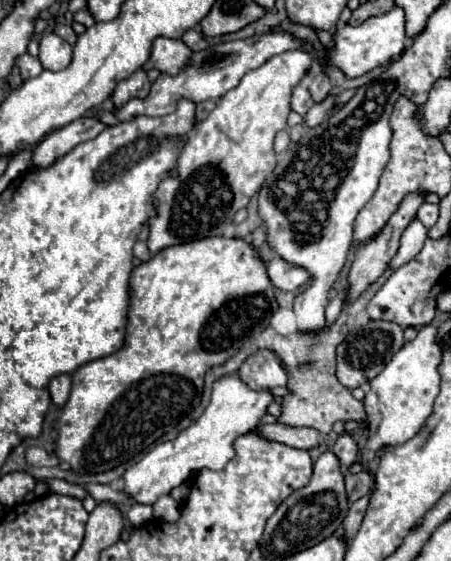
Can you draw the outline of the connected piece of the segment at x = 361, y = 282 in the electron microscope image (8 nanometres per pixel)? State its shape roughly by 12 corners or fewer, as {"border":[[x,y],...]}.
{"border":[[409,194],[385,228],[355,254],[345,304],[353,304],[387,268],[407,224],[423,204]]}

